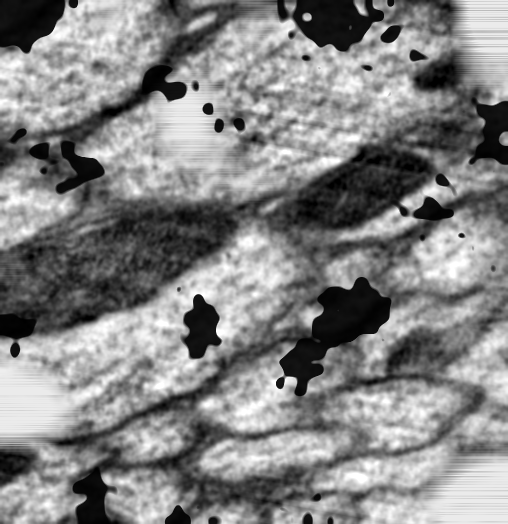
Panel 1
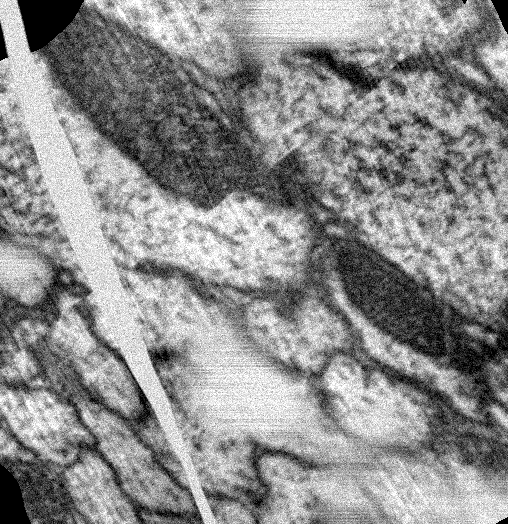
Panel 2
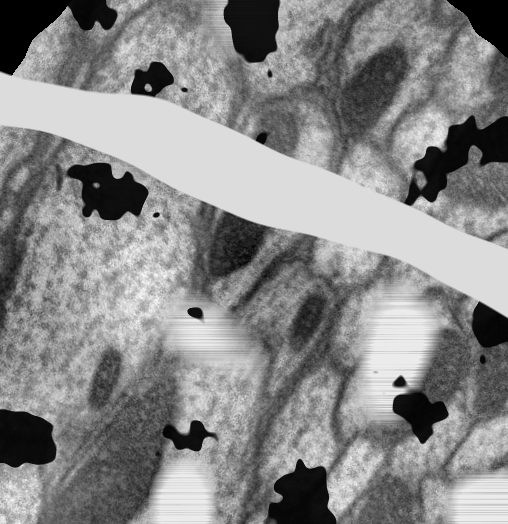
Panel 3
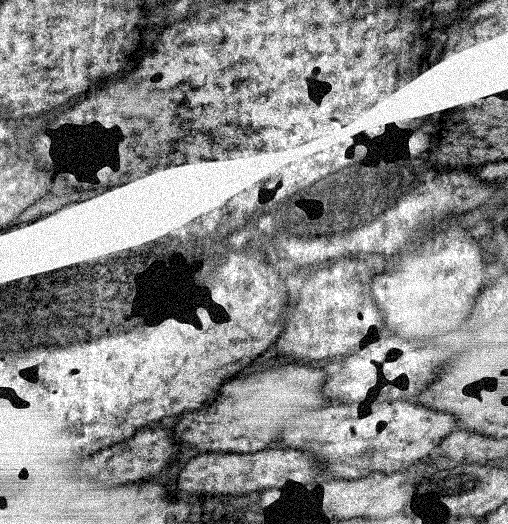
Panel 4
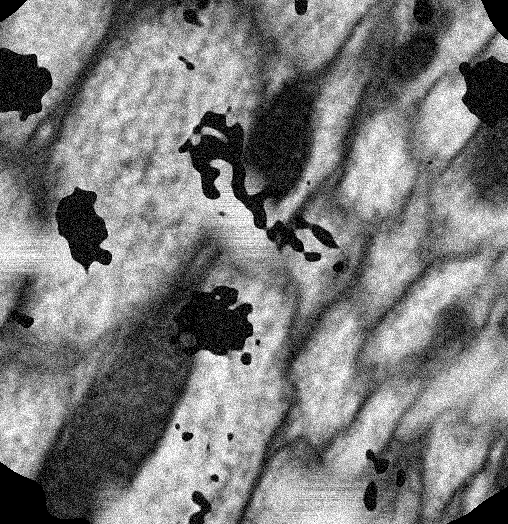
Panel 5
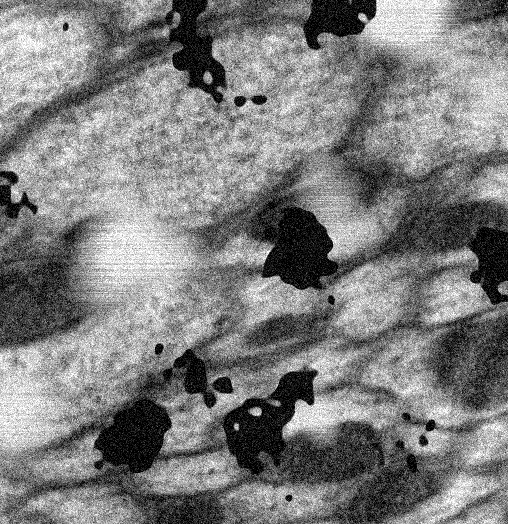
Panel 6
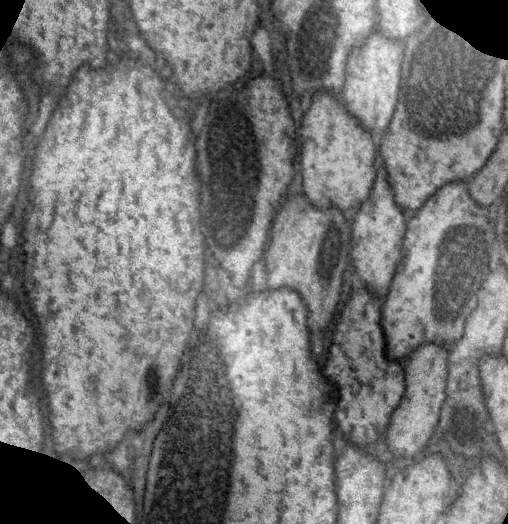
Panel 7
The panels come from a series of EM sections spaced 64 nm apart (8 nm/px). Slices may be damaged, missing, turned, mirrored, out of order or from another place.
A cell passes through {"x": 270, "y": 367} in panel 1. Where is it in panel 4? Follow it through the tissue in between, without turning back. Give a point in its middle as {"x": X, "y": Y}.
{"x": 246, "y": 419}

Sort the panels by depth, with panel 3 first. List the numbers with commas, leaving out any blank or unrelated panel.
3, 6, 7, 5, 4, 2, 1

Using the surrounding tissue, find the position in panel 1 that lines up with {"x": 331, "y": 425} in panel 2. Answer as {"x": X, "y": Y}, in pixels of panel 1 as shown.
{"x": 433, "y": 310}

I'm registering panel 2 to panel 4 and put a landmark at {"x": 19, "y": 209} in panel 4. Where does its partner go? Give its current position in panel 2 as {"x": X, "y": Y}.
{"x": 183, "y": 53}

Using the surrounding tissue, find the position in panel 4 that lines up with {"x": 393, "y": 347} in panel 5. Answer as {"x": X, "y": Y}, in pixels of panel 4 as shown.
{"x": 307, "y": 435}

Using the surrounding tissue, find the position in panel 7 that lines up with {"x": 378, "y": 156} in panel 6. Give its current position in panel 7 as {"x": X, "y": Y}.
{"x": 212, "y": 104}

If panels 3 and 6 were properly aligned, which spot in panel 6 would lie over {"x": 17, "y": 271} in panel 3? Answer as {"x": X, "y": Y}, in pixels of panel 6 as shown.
{"x": 88, "y": 97}

